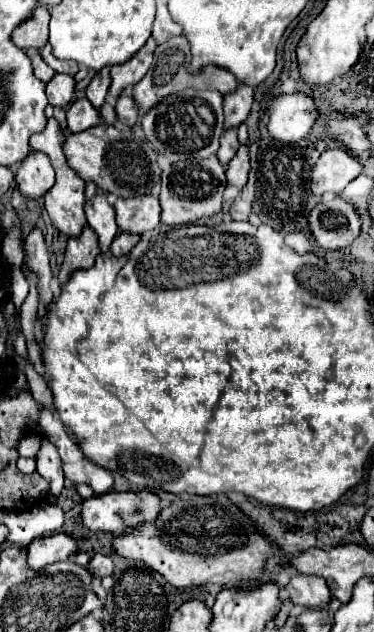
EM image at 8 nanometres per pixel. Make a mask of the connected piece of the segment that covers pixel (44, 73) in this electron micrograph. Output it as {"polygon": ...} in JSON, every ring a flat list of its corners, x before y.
{"polygon":[[29,49,29,51,27,51,27,55,29,55,29,59,33,61,33,69,35,69,37,77,39,77,43,83,51,81,51,79,53,79,53,75,55,75,55,71,53,71,45,61,43,61,43,57,39,55,39,51,37,51,37,49]]}

